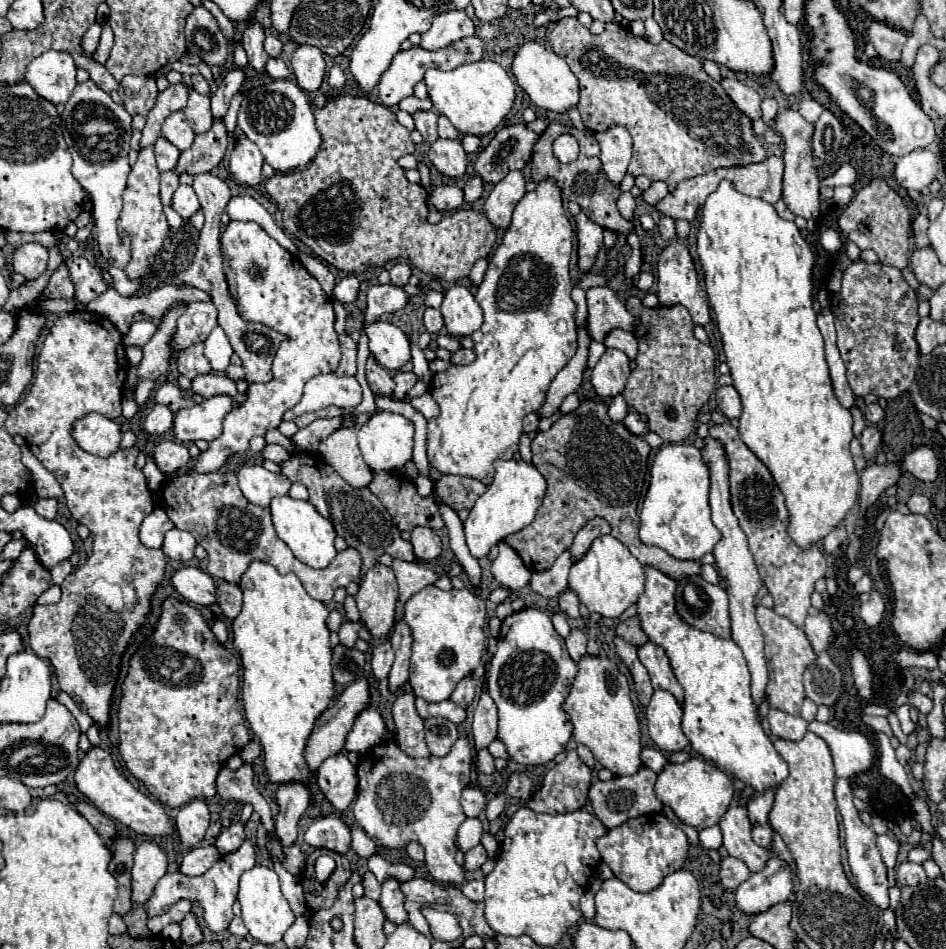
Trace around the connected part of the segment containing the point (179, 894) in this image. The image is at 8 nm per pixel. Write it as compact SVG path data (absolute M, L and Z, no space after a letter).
M245 840L239 850L231 852L231 854L225 854L219 862L215 862L205 874L201 876L185 876L181 872L173 872L173 874L165 874L157 886L155 886L155 892L153 896L147 900L145 904L145 910L147 910L147 916L159 916L163 912L169 910L171 904L179 902L179 900L189 900L189 902L199 902L201 908L203 908L203 920L207 924L207 928L211 932L223 932L227 930L231 918L233 918L233 902L237 898L237 888L239 888L239 878L245 870L253 868L255 866L255 848L253 848L253 842Z

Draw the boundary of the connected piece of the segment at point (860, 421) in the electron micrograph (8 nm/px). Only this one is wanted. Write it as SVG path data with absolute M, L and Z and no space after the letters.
M854 405L851 408L851 413L853 416L853 432L855 437L859 437L866 426L866 420L864 420L863 413L859 410L859 408Z

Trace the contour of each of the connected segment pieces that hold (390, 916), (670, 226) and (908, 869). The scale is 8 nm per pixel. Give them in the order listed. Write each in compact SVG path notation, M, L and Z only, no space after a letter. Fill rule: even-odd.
M393 878L383 882L383 892L381 892L379 906L383 908L387 920L391 920L393 924L403 924L403 922L409 920L403 902L405 902L405 894L399 890L399 882L393 880Z
M663 216L658 224L659 232L663 236L663 240L675 240L675 222L667 216Z
M905 860L897 868L897 882L901 886L917 886L917 884L927 882L927 876L925 876L925 870L921 864L913 864L913 862Z

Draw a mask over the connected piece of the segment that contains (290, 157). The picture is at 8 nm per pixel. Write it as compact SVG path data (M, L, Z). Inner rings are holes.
M265 78L257 88L251 88L239 110L239 128L253 140L265 162L277 172L303 170L319 152L321 134L315 128L313 110L303 90L291 80Z

